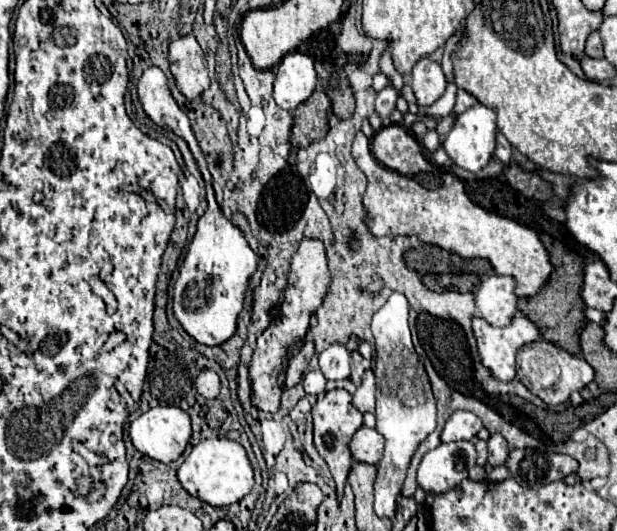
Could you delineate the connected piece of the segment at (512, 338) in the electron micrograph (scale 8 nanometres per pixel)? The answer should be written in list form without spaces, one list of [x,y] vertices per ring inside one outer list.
[[[477,316],[473,318],[473,332],[483,364],[493,372],[495,378],[503,382],[517,376],[517,350],[541,338],[541,332],[527,316],[515,316],[511,326],[505,328],[495,328]]]

